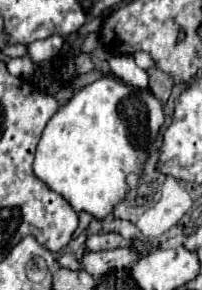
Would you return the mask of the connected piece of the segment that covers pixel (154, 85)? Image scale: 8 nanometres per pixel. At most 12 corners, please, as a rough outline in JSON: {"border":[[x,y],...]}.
{"border":[[155,67],[147,69],[149,89],[167,103],[173,81]]}

